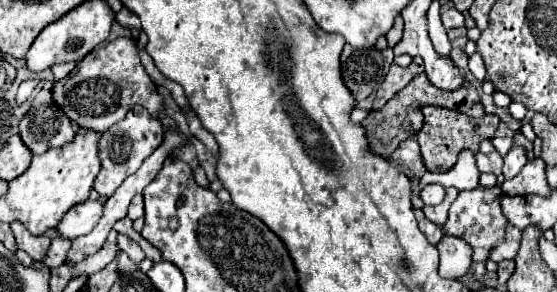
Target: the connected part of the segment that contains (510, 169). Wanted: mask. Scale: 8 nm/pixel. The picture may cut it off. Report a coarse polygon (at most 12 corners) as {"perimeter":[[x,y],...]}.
{"perimeter":[[512,147],[504,157],[502,175],[512,179],[526,165],[526,151]]}

